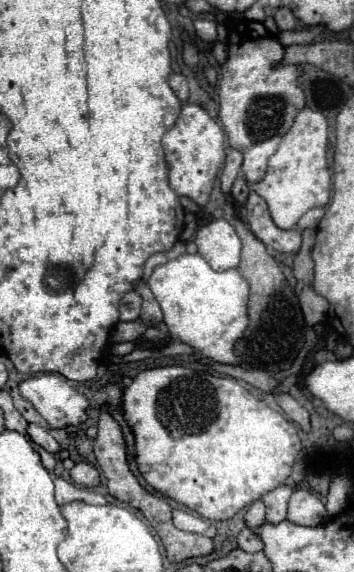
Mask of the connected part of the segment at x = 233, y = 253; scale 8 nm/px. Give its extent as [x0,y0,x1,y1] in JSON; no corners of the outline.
[194,218,242,270]

